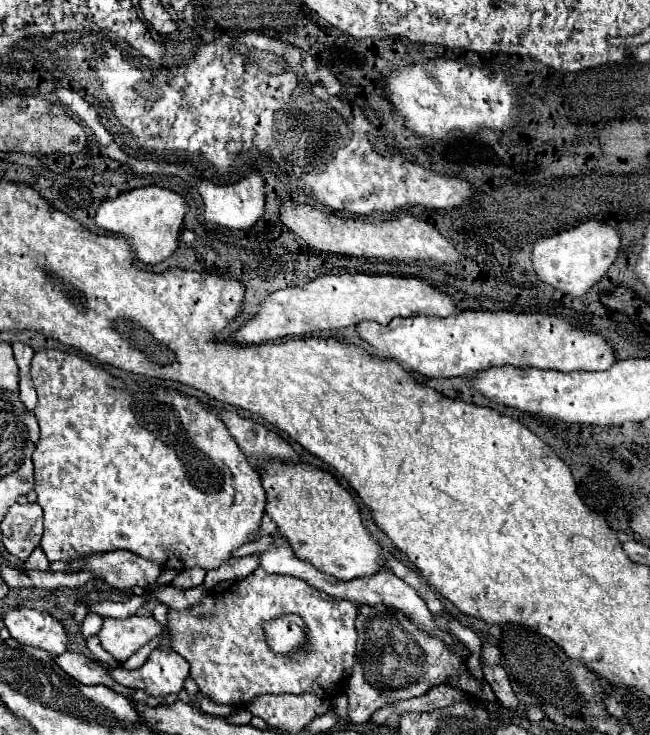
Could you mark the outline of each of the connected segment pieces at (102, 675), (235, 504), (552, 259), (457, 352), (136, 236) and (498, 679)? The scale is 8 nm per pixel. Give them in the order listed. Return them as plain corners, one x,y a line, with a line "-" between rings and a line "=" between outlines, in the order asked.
66,652
62,656
56,658
56,662
60,664
60,668
64,668
66,674
70,674
74,680
82,682
82,684
104,684
108,688
112,688
118,694
130,696
134,692
134,688
126,688
122,684
118,684
106,666
102,666
98,660
88,658
84,654
74,654
74,652
=
62,350
36,352
32,358
32,380
38,392
38,404
36,404
34,416
40,424
40,442
36,444
36,450
32,454
34,490
38,494
38,504
44,510
44,534
40,540
40,548
50,562
54,560
70,562
74,558
78,560
92,554
128,550
146,560
158,562
160,568
184,570
184,568
200,566
204,570
210,570
228,562
232,556
232,550
240,548
242,544
250,542
256,536
256,530
260,526
260,520
264,516
264,506
266,506
266,492
260,484
260,476
256,468
248,464
248,458
238,448
238,444
226,430
224,422
220,422
220,418
212,410
206,410
196,398
184,396
176,390
168,390
162,386
146,386
146,388
136,384
130,386
122,378
116,378
108,370
100,368
96,362
92,364
90,360
80,358
78,354
62,352
=
586,220
570,230
562,230
554,236
542,238
534,244
532,262
538,278
564,294
582,296
588,288
602,280
606,270
612,266
620,250
620,232
606,222
=
466,310
458,316
436,318
436,316
410,316
410,318
392,318
390,324
382,326
378,322
360,322
356,326
358,334
376,350
376,354
384,358
396,360
402,368
420,372
422,376
434,378
450,378
450,376
466,376
472,372
488,370
494,366
536,366
544,370
608,370
618,358
616,350
608,340
604,340
596,332
584,332
554,314
524,314
524,312
486,312
486,310
=
144,186
144,188
122,192
116,198
104,200
94,220
96,220
96,226
104,228
106,232
126,236
134,246
140,262
158,264
178,248
178,236
180,236
186,212
188,212
188,204
180,194
160,186
=
488,666
488,668
482,668
484,670
484,680
492,686
496,698
500,700
500,704
504,708
518,708
518,698
514,696
512,688
510,688
510,682
508,682
508,676
504,672
502,666

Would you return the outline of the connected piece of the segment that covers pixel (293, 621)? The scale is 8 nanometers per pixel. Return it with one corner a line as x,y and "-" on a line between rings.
280,616
264,624
266,644
274,654
290,654
304,644
306,624
300,616

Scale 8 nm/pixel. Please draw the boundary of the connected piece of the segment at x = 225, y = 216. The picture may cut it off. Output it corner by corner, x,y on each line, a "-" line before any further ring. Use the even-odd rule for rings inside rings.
252,168
242,180
238,180
234,184
202,182
198,192
204,200
204,218
218,226
224,226
230,230
248,230
264,214
264,194
266,194
264,178
256,168

